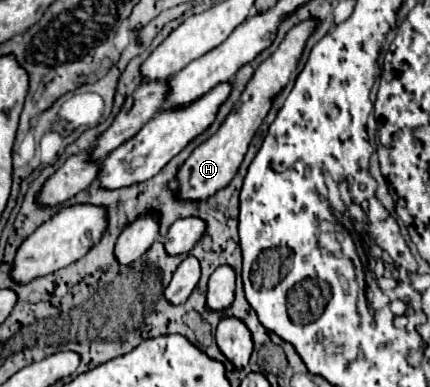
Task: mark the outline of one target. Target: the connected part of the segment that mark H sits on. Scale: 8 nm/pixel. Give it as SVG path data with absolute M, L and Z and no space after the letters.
M306 20L306 22L294 26L292 30L288 30L288 34L284 36L278 50L256 68L252 80L244 88L240 100L232 108L232 112L226 116L226 120L222 122L218 132L212 134L206 142L202 142L188 156L188 160L178 168L176 182L180 188L176 188L176 198L180 198L180 200L204 200L204 198L210 198L212 194L216 194L218 190L222 190L224 186L228 186L228 182L236 176L236 172L242 164L242 158L248 150L252 136L256 134L258 126L266 118L274 96L288 84L290 74L294 72L296 62L302 56L304 44L306 44L310 32L314 30L314 26L316 26L316 20Z

